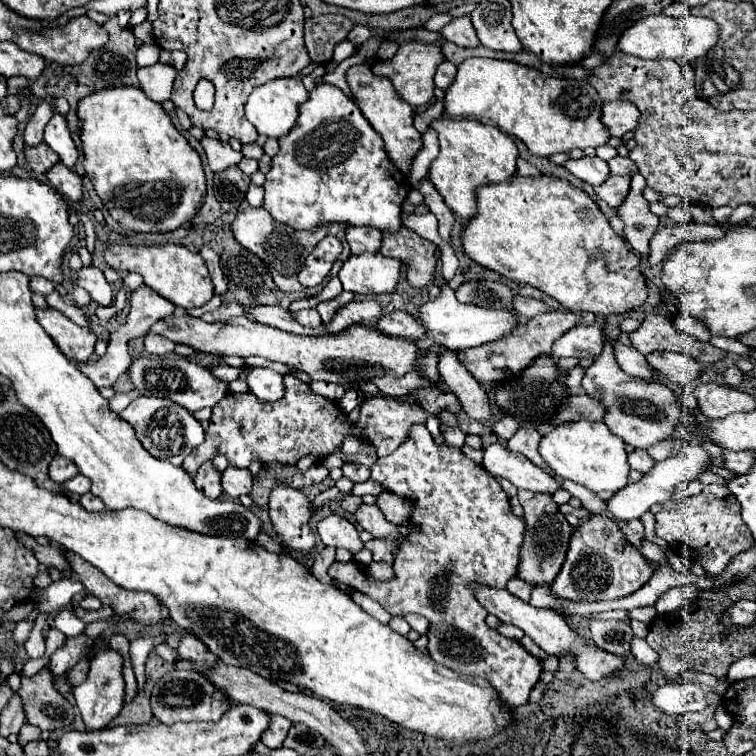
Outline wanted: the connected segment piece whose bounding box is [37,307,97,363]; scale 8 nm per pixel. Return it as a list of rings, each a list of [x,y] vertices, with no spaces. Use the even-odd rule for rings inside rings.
[[[37,309],[37,321],[41,327],[51,335],[55,345],[65,353],[69,361],[85,363],[93,355],[95,347],[95,333],[75,325],[69,317],[59,313],[57,309]]]

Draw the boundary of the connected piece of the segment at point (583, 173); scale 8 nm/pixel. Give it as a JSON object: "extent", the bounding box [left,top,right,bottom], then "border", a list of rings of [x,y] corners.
{"extent":[565,157,611,187],"border":[[[583,157],[583,159],[579,159],[579,161],[569,159],[569,161],[565,163],[565,169],[567,169],[569,173],[573,173],[575,177],[579,177],[581,181],[593,185],[593,187],[605,183],[607,177],[611,175],[607,163],[605,163],[603,159],[599,159],[599,157]]]}

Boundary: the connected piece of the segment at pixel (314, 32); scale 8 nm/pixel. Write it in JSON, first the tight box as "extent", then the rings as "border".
{"extent":[305,15,353,64],"border":[[[319,15],[305,19],[305,47],[313,63],[326,64],[333,59],[334,47],[341,43],[353,23],[343,15]]]}

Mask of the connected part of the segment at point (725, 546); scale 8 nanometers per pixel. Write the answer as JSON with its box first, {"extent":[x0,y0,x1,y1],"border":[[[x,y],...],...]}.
{"extent":[655,489,753,575],"border":[[[705,489],[703,493],[689,497],[681,509],[661,509],[655,519],[657,537],[665,539],[673,553],[697,561],[709,575],[719,575],[731,557],[753,547],[751,533],[747,533],[747,527],[741,521],[741,505],[729,491],[713,495]]]}

